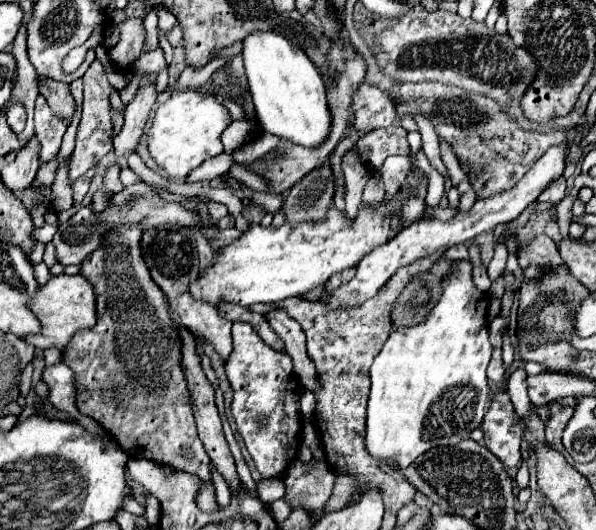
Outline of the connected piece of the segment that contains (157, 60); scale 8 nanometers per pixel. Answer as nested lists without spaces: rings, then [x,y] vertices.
[[[151,50],[147,54],[141,54],[139,59],[133,64],[132,71],[136,73],[138,69],[145,69],[147,72],[155,72],[157,74],[157,88],[159,92],[163,92],[167,88],[167,62],[163,56],[163,50]]]

